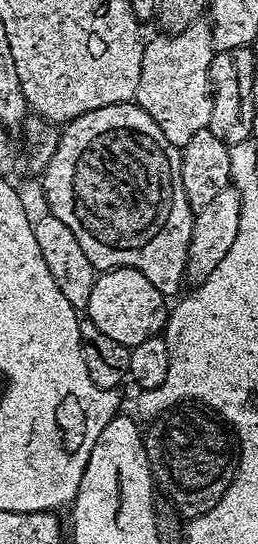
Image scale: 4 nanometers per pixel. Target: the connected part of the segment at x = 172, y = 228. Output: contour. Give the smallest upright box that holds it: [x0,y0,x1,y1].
[42,101,194,296]

